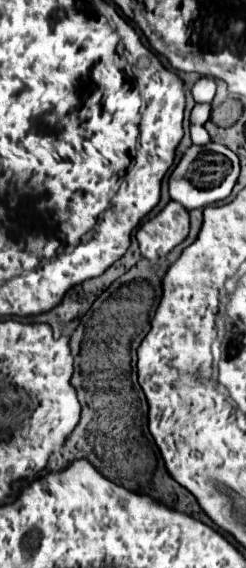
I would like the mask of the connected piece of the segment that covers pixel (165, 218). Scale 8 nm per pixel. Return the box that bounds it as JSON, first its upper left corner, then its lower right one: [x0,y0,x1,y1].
[136,202,188,260]

